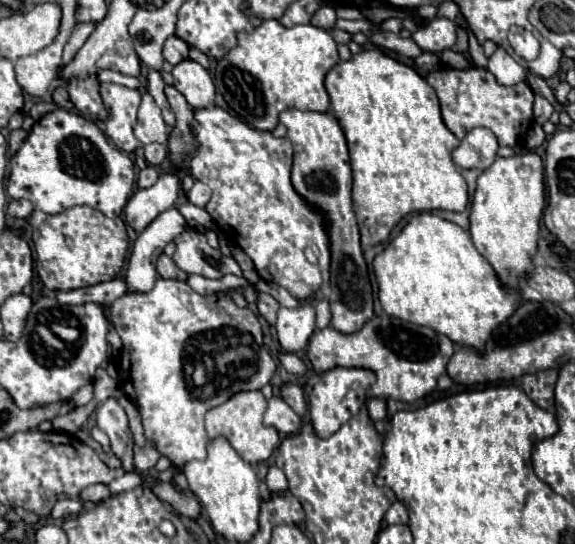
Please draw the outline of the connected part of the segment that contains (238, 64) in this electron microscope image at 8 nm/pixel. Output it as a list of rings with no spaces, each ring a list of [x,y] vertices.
[[[269,19],[253,33],[237,33],[237,45],[215,67],[215,87],[245,123],[273,131],[279,113],[285,109],[329,111],[323,79],[337,61],[337,43],[329,31],[315,25],[283,27],[277,19]]]

